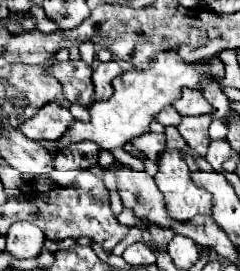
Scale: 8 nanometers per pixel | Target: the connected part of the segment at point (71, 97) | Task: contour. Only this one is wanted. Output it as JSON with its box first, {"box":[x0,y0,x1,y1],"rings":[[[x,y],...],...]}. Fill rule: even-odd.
{"box":[45,60,93,104],"rings":[[[67,60],[67,62],[53,62],[45,70],[49,76],[57,78],[63,86],[63,94],[69,102],[89,104],[93,96],[93,82],[91,72],[93,68],[87,66],[83,60]]]}

